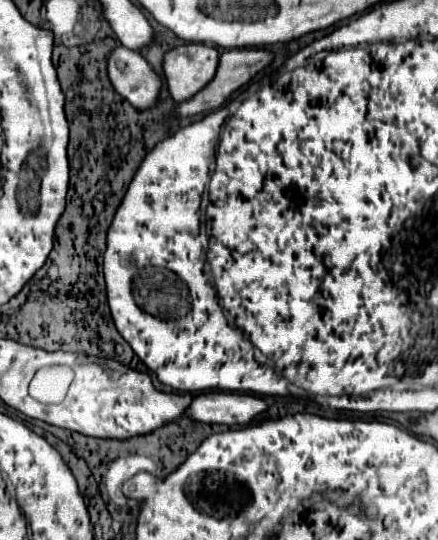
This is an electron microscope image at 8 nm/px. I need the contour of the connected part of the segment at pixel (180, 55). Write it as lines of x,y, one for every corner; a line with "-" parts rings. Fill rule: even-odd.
184,44
168,50
162,60
168,92
176,102
188,100
214,76
218,50
204,44

